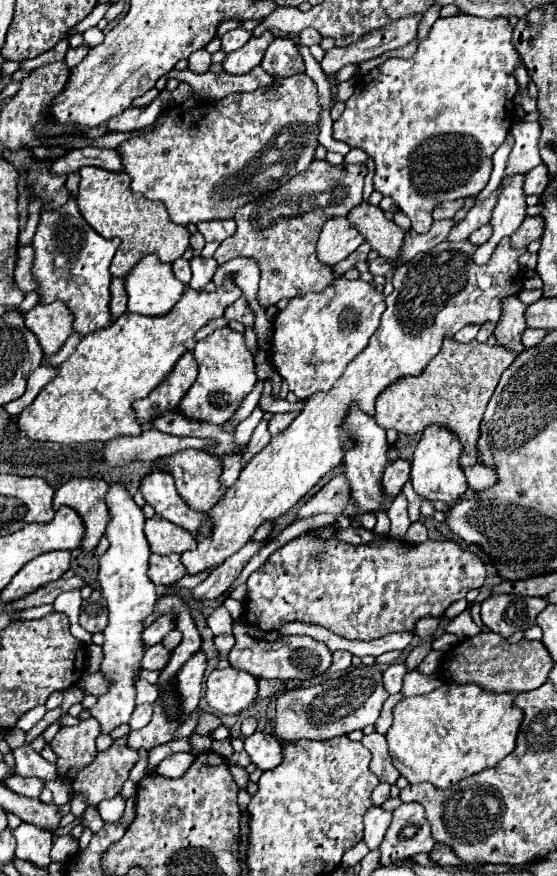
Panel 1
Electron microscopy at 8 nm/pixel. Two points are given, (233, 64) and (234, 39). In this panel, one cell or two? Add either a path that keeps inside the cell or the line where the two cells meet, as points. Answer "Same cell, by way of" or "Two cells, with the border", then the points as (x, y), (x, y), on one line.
Two cells, with the border (226, 54), (243, 48), (253, 35)

